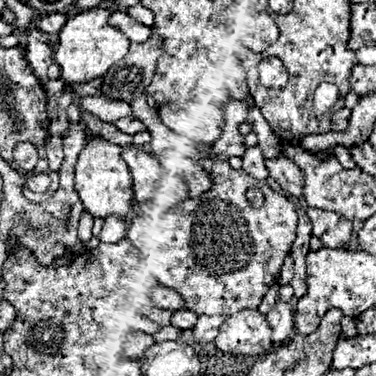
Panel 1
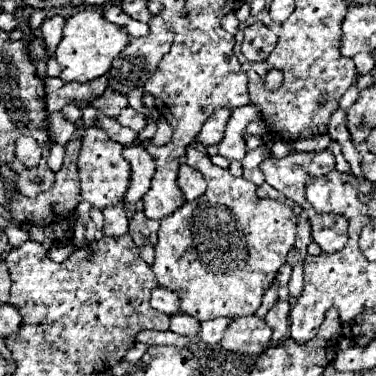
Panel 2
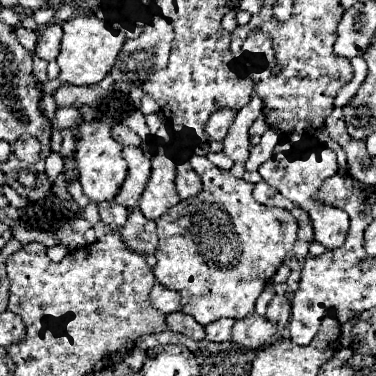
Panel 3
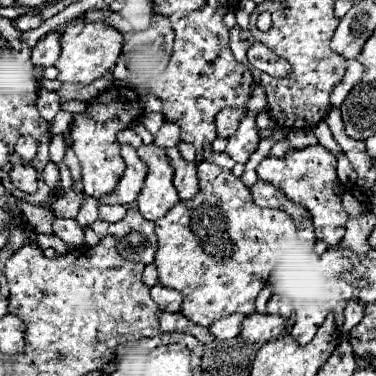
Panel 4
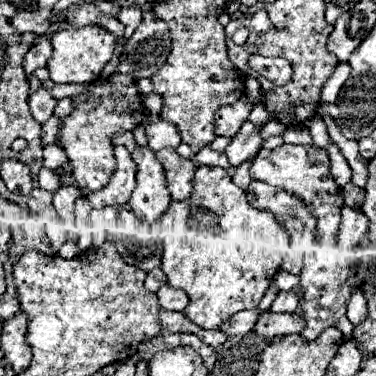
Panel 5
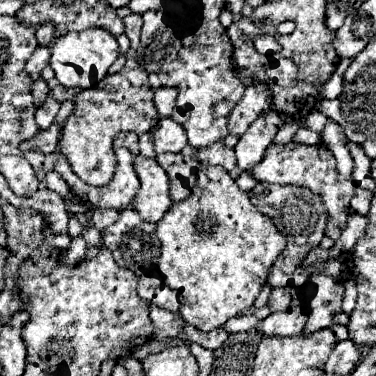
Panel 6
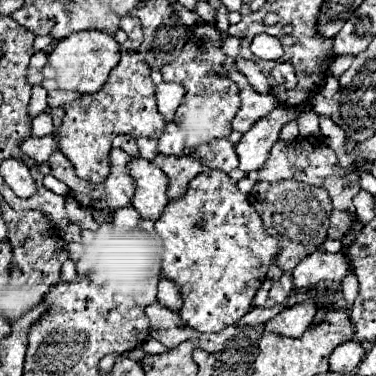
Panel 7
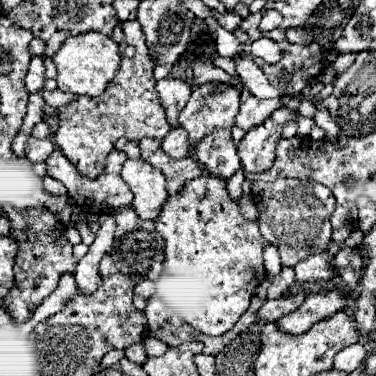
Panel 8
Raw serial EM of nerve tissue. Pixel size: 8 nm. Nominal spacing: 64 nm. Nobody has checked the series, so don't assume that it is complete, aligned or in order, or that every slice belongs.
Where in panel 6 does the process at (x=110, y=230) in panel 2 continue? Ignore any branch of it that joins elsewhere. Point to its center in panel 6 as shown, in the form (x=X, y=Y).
(x=102, y=219)

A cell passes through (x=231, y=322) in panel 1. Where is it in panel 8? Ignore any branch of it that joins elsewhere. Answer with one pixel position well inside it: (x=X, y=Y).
(x=323, y=304)

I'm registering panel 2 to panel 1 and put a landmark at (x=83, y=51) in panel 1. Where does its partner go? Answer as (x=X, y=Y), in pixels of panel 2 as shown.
(x=85, y=47)

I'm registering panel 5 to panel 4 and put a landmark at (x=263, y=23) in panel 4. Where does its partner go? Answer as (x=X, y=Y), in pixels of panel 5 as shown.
(x=258, y=23)

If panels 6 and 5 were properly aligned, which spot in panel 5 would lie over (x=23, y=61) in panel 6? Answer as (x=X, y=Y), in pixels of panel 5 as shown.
(x=18, y=61)

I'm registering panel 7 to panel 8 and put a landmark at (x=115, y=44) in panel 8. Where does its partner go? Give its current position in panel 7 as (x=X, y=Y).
(x=115, y=44)

